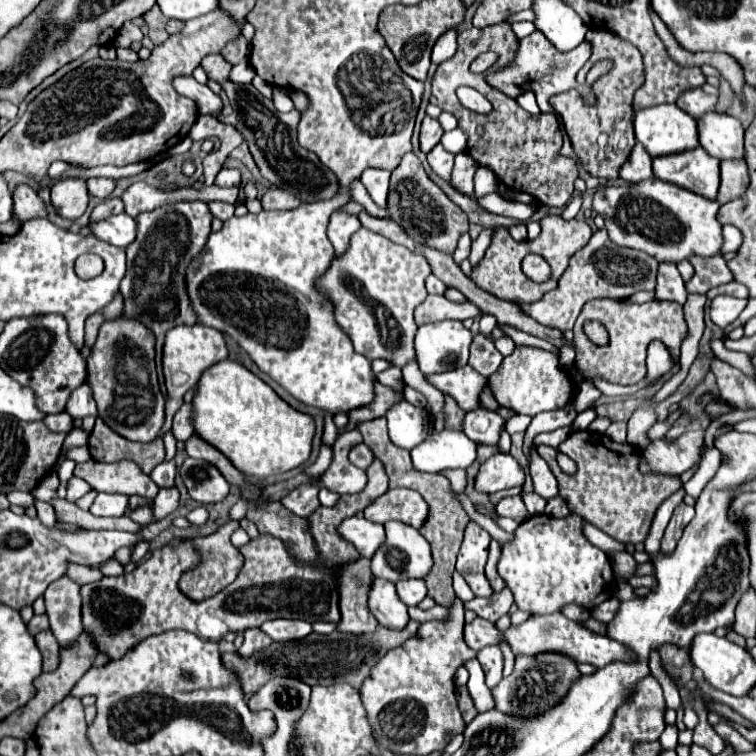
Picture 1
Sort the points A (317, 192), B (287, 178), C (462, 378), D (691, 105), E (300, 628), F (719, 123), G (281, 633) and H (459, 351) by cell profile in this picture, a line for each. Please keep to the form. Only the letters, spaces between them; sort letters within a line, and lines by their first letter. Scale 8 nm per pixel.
A B
C
D
E G
F
H

